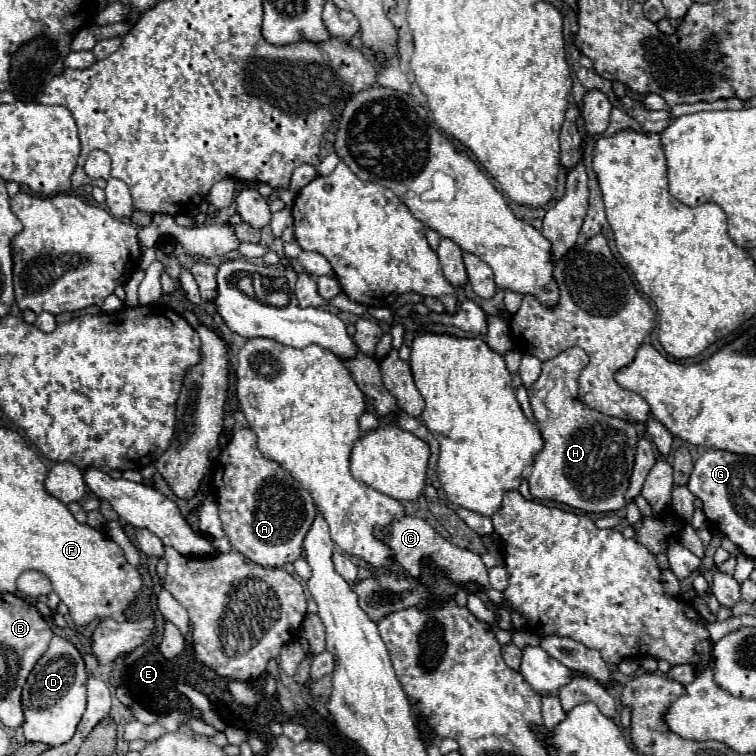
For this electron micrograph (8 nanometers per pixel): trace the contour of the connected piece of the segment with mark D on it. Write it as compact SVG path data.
M54 636L50 648L30 672L22 692L22 730L28 742L42 742L54 748L74 736L76 726L86 710L86 678L88 674L84 670L84 662L74 644L60 636Z

